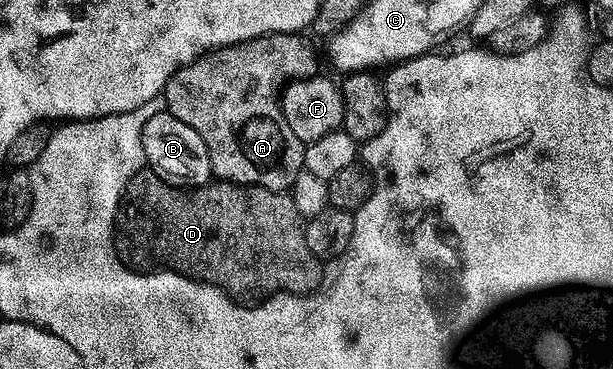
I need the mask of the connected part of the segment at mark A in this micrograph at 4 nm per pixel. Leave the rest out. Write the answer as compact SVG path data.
M302 33L298 34L266 34L260 38L250 38L244 42L238 42L232 46L220 46L218 50L212 50L191 62L187 66L183 66L173 75L165 84L163 93L163 105L166 113L177 116L177 120L181 120L181 124L189 124L189 128L193 128L201 136L201 140L205 140L205 148L209 148L209 160L211 161L211 173L216 179L224 182L238 182L241 186L260 186L266 190L278 190L280 192L290 191L291 186L297 180L297 176L303 169L303 151L305 143L297 140L297 136L293 136L293 128L289 128L289 120L285 120L283 108L280 102L281 91L289 82L299 82L302 78L313 78L320 73L319 58L315 55L315 50L309 43L303 39Z

